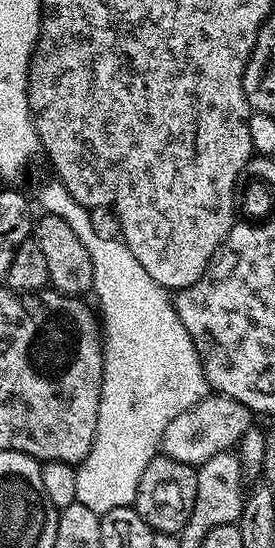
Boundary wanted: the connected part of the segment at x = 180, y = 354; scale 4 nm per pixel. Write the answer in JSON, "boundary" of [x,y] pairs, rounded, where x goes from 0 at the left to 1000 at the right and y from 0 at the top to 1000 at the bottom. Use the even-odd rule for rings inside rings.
{"boundary":[[[207,330],[167,334],[153,341],[153,350],[142,352],[138,363],[153,369],[149,383],[171,392],[200,392],[204,396],[233,396],[233,403],[247,403],[247,412],[276,423],[276,432],[291,432],[291,440],[305,447],[305,454],[320,454],[320,469],[335,469],[335,505],[342,513],[342,527],[335,533],[338,544],[356,544],[349,551],[353,566],[364,569],[364,586],[378,595],[378,657],[371,664],[371,717],[364,728],[364,754],[349,772],[349,797],[335,819],[320,827],[320,834],[280,847],[276,852],[276,907],[287,918],[320,923],[342,931],[356,942],[378,942],[407,929],[436,929],[440,925],[469,925],[487,916],[502,887],[509,885],[509,870],[524,870],[524,856],[538,856],[538,849],[578,828],[596,786],[611,783],[611,776],[625,768],[640,768],[640,761],[655,761],[655,754],[669,754],[684,746],[709,743],[720,734],[749,726],[756,719],[756,701],[749,695],[749,681],[735,672],[735,653],[720,648],[720,639],[705,628],[705,619],[684,608],[684,600],[669,600],[669,586],[655,586],[647,566],[633,562],[633,547],[622,533],[600,524],[578,520],[567,513],[553,513],[553,505],[524,491],[524,484],[509,484],[509,476],[495,476],[495,469],[480,469],[480,454],[465,454],[465,447],[440,434],[371,436],[364,423],[342,416],[342,400],[331,387],[305,374],[291,374],[291,367],[276,367],[276,359],[262,359],[262,352],[247,352],[247,345],[233,345],[233,338]]]}

